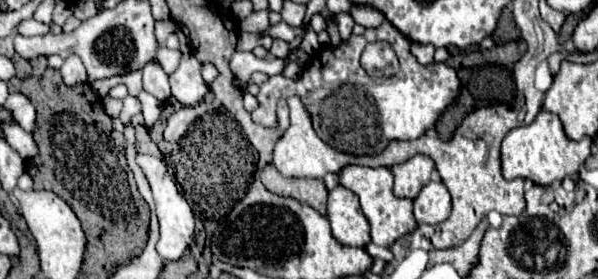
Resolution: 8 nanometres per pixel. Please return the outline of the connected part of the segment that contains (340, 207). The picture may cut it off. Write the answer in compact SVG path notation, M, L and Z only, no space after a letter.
M338 185L328 193L328 221L332 235L350 247L364 247L370 241L370 227L352 191Z

